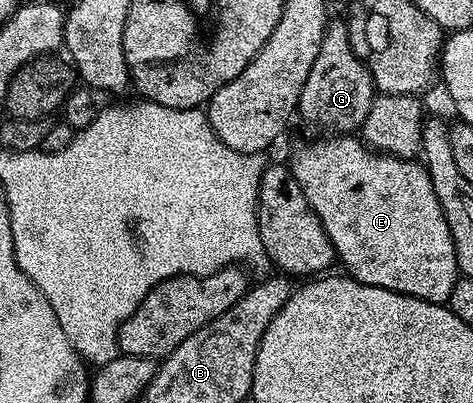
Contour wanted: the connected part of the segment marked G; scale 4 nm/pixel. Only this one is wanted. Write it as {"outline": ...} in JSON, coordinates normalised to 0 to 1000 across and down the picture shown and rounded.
{"outline":[[[698,50],[696,65],[687,69],[683,107],[674,117],[674,136],[666,136],[658,186],[649,186],[649,206],[641,206],[634,288],[645,288],[658,308],[687,320],[679,325],[738,335],[761,323],[776,295],[776,275],[784,275],[791,238],[789,189],[780,184],[772,156],[746,132],[732,55]]]}

